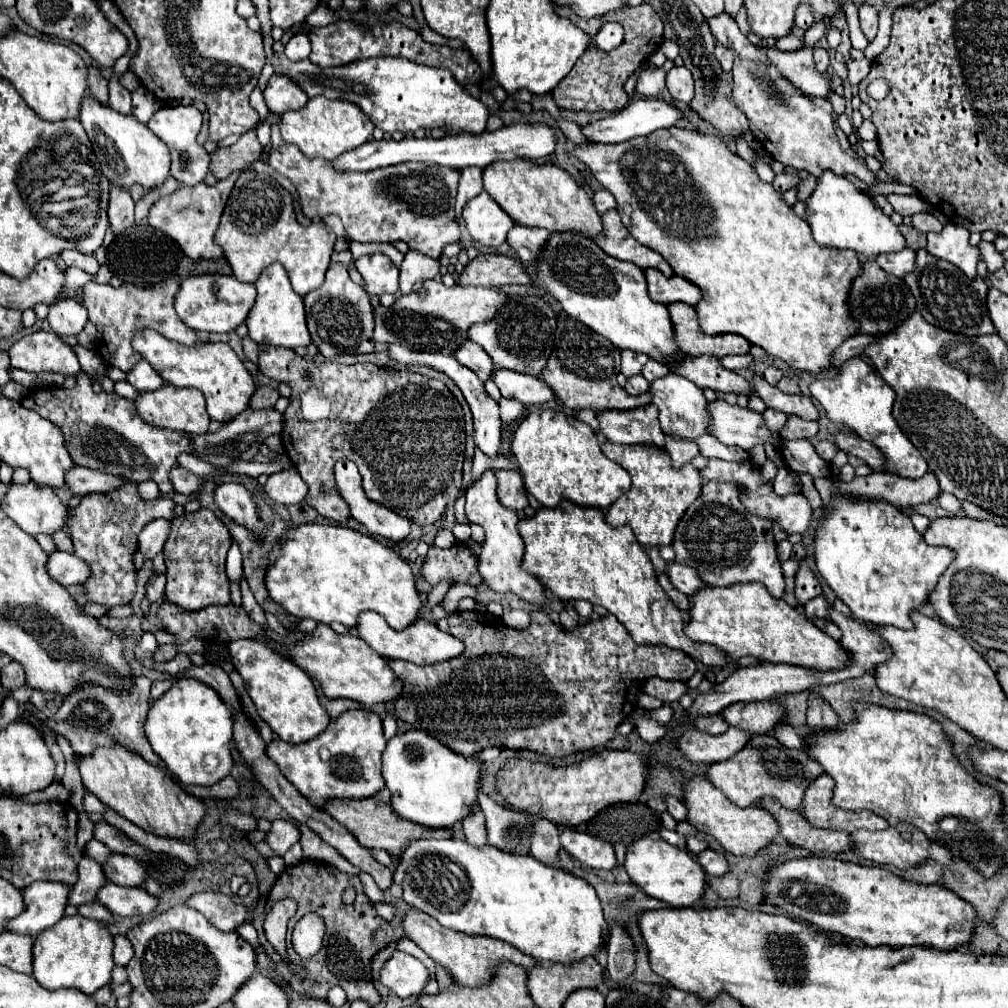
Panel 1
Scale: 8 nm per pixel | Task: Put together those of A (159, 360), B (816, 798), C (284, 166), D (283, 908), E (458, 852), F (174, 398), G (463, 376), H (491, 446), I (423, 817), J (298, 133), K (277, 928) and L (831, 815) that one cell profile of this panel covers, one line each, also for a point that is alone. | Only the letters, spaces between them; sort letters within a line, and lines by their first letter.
A
B L
C
D K
E
F
G H
I
J

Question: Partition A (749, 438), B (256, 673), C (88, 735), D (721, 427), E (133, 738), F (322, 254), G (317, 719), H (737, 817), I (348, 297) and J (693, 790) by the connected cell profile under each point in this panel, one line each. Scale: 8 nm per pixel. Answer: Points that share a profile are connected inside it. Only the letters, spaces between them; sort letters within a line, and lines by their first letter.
A D
B G
C E
F
H J
I

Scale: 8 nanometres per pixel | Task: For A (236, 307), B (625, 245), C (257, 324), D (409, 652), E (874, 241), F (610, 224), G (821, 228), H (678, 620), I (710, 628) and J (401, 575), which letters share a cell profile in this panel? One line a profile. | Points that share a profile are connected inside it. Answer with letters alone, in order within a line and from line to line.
A
B F
C
D
E G
H
I
J

